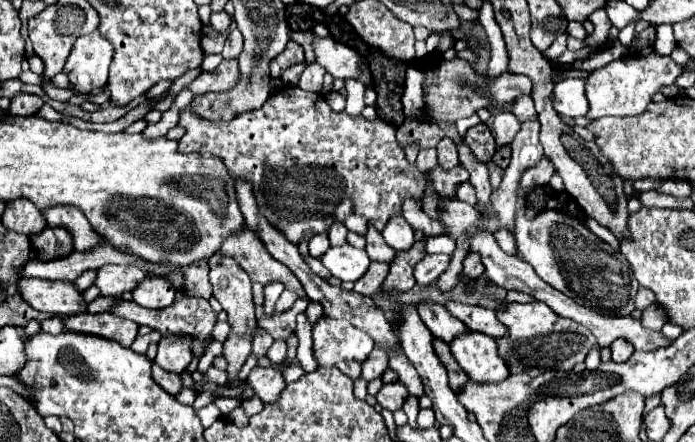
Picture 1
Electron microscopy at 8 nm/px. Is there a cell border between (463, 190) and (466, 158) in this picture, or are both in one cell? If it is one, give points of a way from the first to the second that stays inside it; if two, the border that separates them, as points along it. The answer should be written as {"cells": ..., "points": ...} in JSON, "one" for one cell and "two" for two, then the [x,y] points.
{"cells":"two","points":[[469,182],[474,186],[474,189],[476,190],[478,200],[477,206]]}

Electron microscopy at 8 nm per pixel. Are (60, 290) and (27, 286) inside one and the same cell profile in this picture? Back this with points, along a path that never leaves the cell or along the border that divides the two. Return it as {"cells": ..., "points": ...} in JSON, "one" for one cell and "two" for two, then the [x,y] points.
{"cells":"one","points":[[59,291]]}

